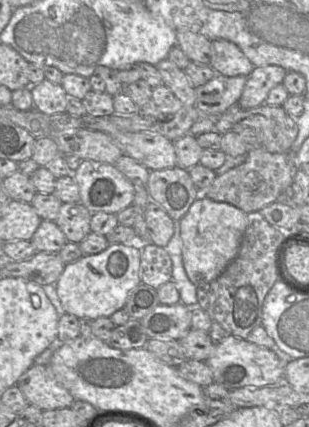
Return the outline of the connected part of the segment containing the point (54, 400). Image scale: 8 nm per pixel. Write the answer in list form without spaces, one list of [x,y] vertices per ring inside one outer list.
[[[33,364],[16,384],[28,404],[53,410],[70,407],[75,398],[55,378],[49,365]]]

